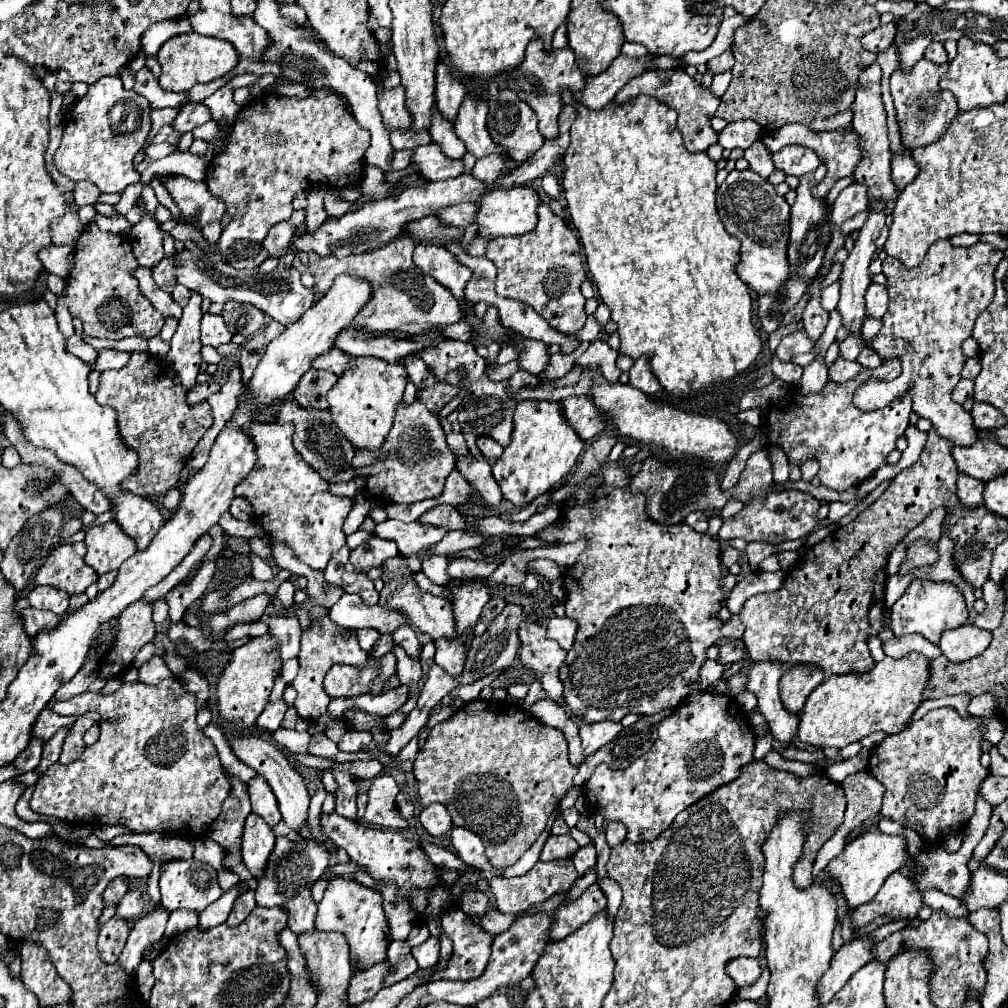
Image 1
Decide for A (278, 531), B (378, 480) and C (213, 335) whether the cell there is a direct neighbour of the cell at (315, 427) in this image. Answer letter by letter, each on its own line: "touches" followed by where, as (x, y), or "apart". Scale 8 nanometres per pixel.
A: touches (298, 451)
B: touches (351, 458)
C: apart

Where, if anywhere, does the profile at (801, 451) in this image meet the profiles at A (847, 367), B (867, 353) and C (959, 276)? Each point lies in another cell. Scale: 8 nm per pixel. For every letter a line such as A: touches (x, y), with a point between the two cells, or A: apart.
A: touches (848, 382)
B: touches (875, 367)
C: touches (884, 381)

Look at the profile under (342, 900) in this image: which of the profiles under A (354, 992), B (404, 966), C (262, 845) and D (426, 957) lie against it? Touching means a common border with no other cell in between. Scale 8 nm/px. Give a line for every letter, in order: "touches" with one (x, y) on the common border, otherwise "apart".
A: touches (371, 967)
B: touches (387, 949)
C: apart
D: apart

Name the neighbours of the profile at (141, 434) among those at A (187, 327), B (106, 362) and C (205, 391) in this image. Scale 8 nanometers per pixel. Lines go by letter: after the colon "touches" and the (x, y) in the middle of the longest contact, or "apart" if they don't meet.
A: touches (176, 374)
B: touches (121, 367)
C: touches (192, 405)

